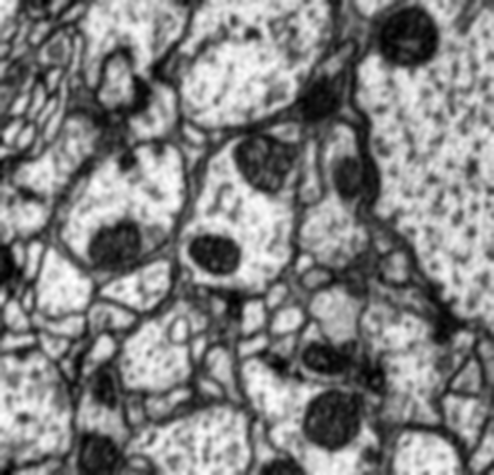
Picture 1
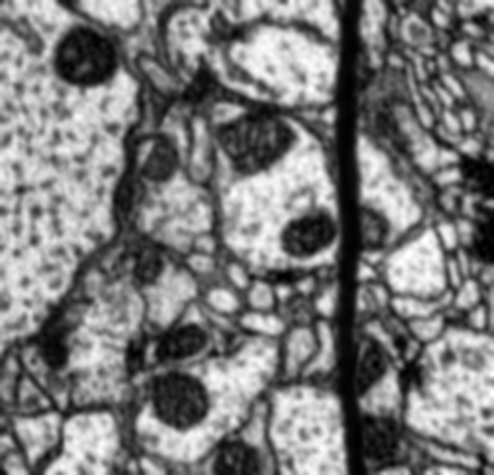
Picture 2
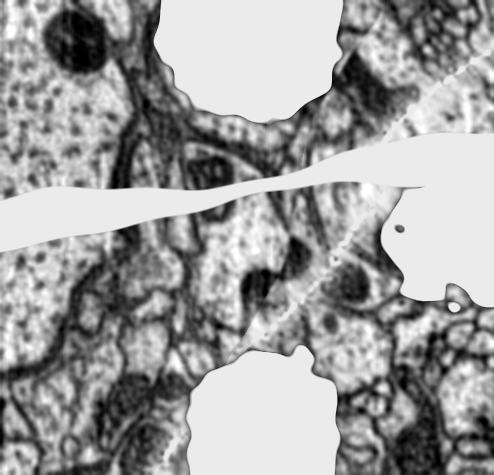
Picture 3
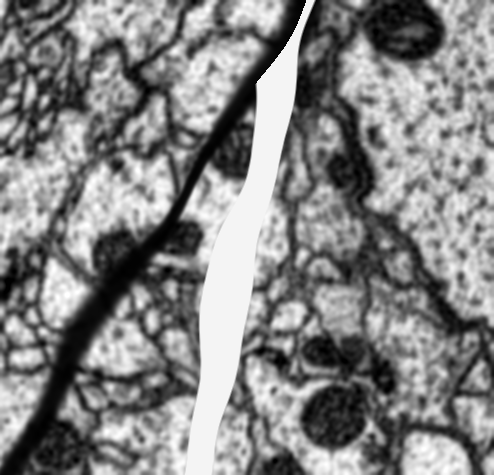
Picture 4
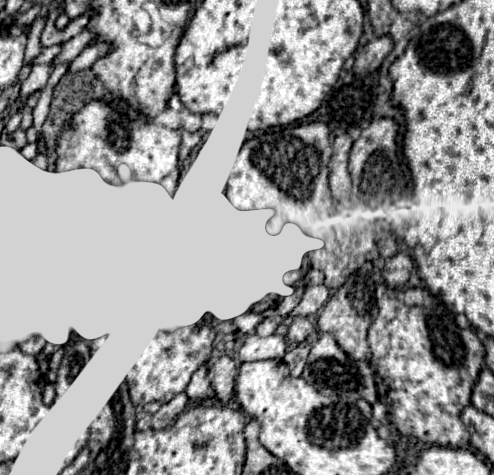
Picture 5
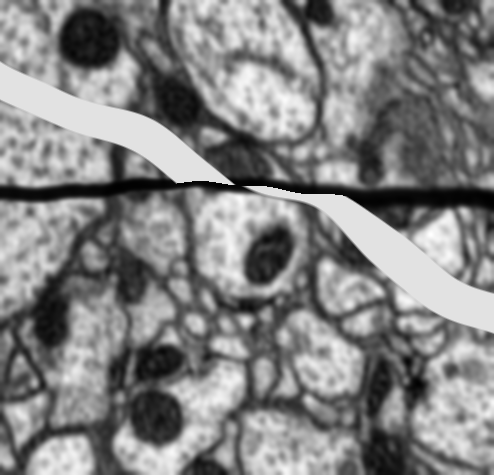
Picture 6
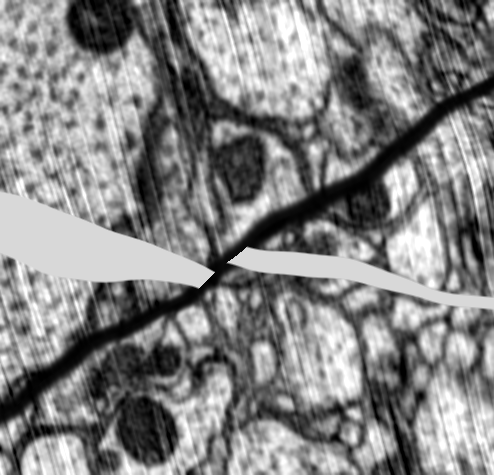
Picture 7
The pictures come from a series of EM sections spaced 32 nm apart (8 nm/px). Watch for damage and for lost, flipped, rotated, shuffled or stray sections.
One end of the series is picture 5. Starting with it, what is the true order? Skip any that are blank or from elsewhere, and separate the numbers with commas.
5, 6, 2, 1, 4, 7, 3

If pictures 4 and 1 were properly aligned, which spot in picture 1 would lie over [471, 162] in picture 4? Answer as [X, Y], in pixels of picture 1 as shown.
[461, 163]

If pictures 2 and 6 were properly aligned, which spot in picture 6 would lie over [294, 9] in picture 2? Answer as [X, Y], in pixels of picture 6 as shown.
[272, 40]

